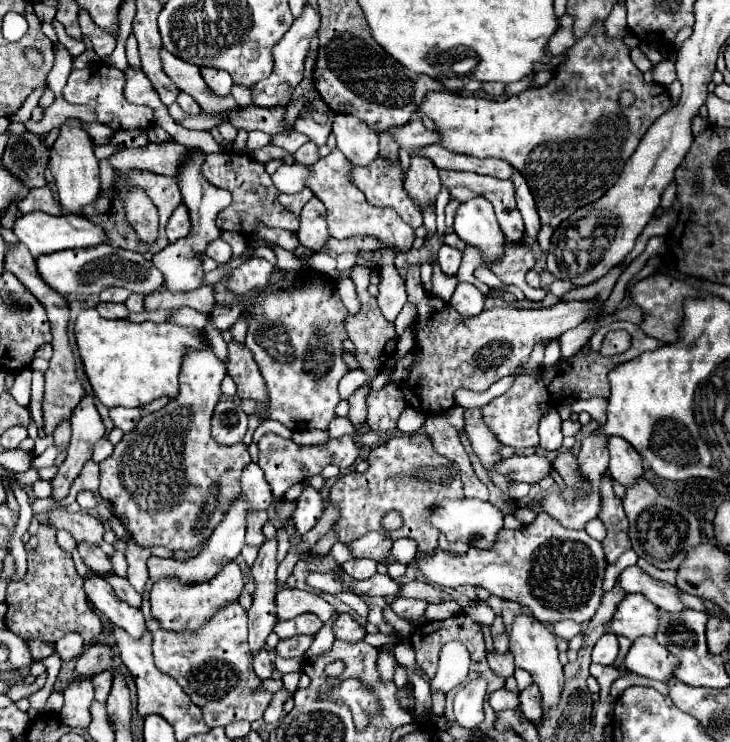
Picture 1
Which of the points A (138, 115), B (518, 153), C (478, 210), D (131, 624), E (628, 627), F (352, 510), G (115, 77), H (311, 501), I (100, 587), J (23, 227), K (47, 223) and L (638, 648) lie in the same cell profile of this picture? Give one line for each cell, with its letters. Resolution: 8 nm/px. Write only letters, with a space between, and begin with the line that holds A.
A G
B
C
D I
E
F
H
J K
L

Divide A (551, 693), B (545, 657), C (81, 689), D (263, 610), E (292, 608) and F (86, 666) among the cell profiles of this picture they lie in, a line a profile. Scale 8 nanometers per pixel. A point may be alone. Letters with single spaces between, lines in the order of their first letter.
A B
C
D
E
F

